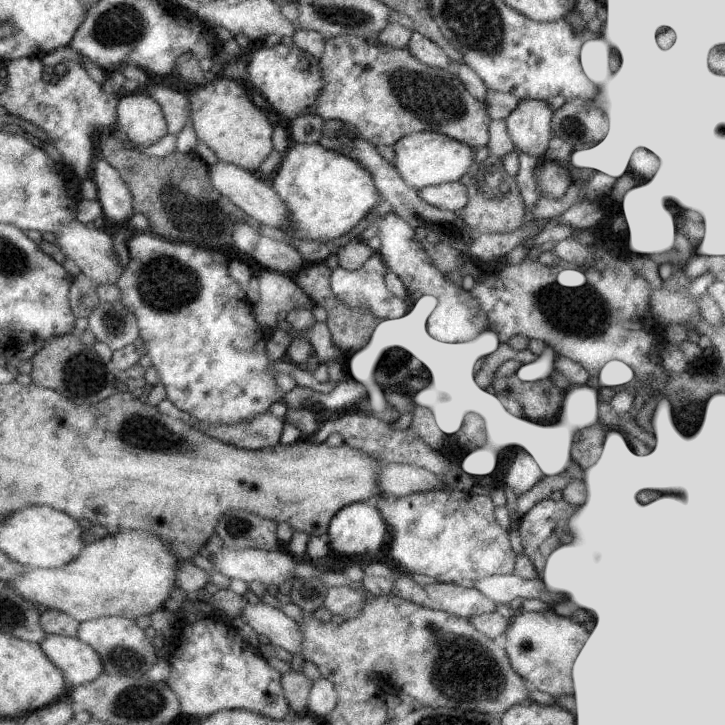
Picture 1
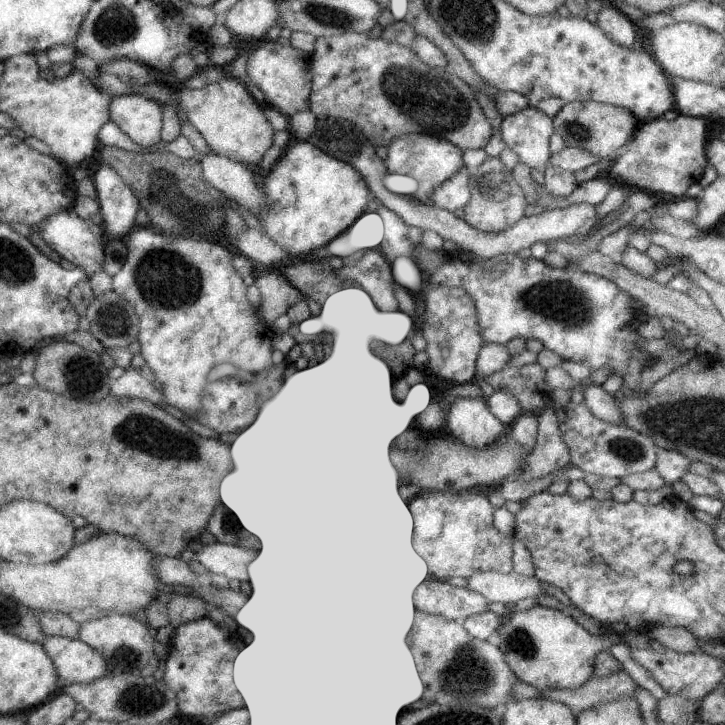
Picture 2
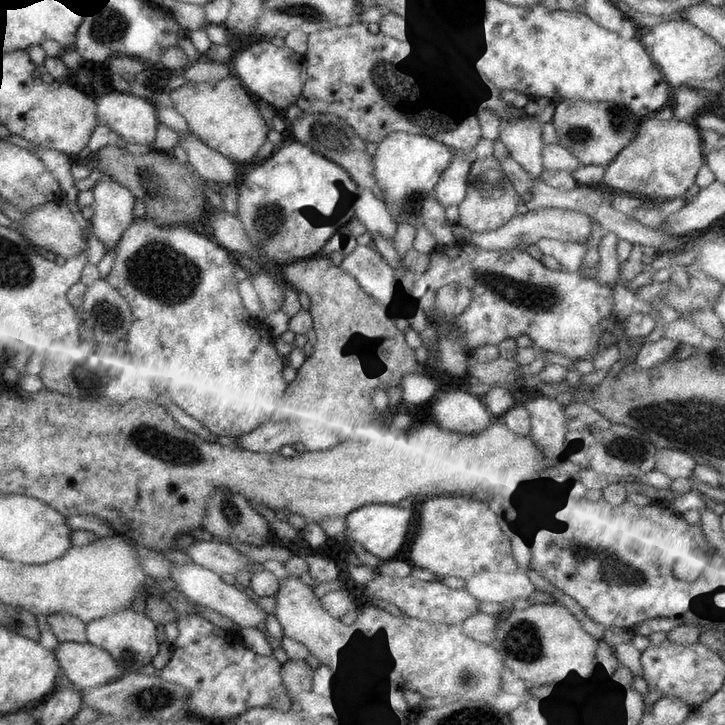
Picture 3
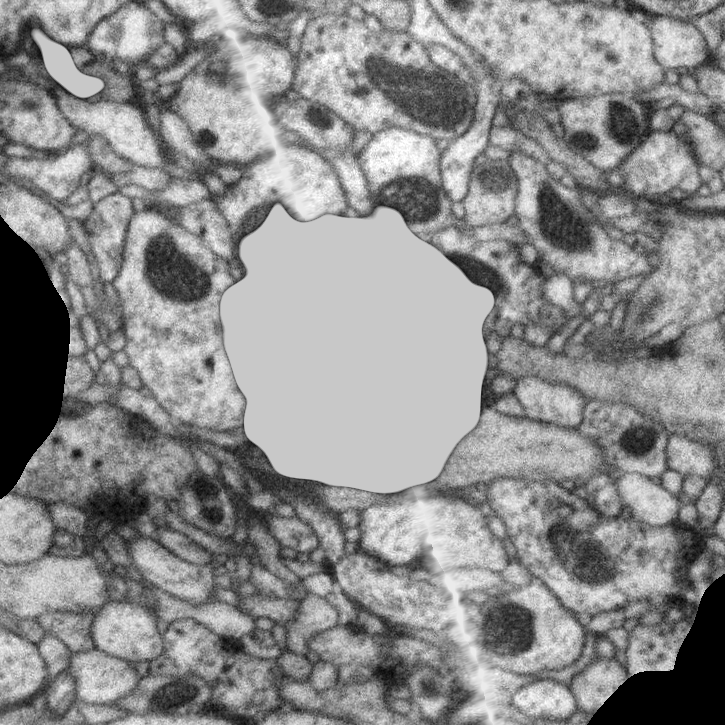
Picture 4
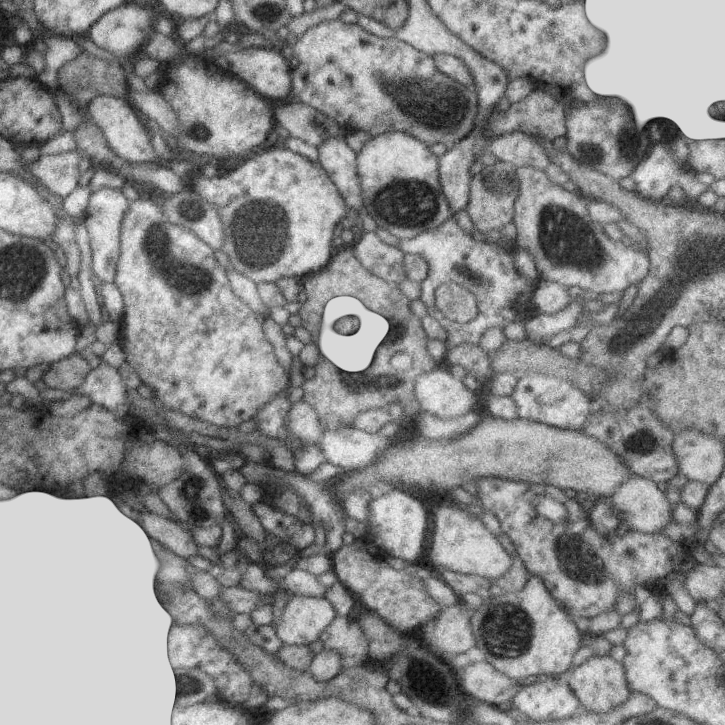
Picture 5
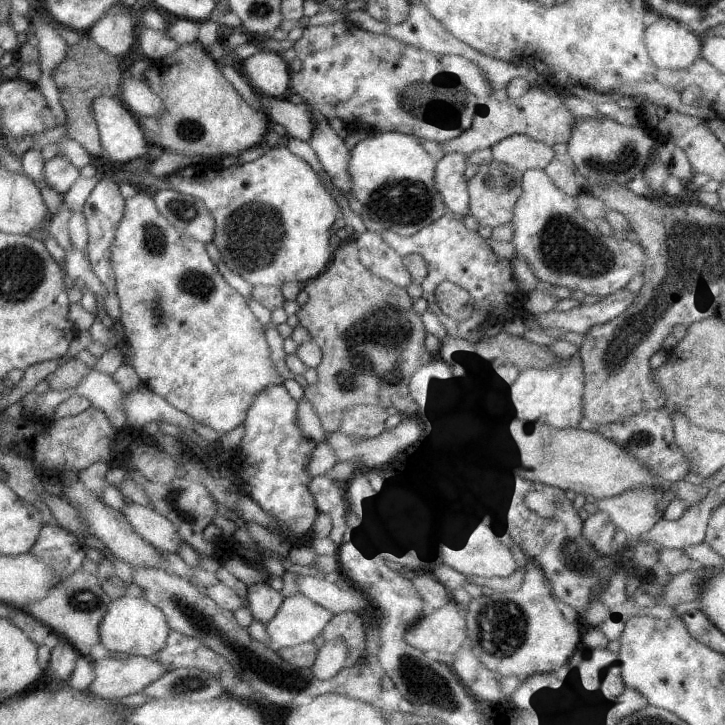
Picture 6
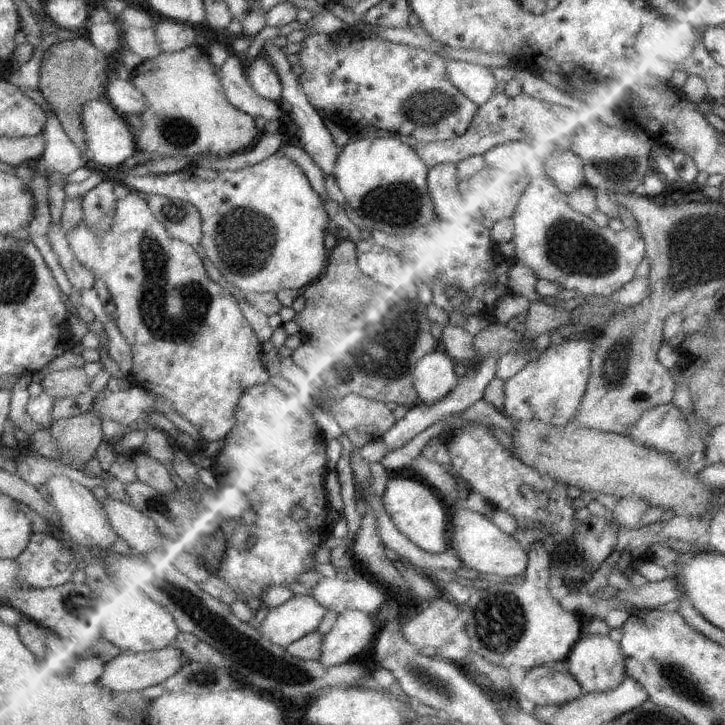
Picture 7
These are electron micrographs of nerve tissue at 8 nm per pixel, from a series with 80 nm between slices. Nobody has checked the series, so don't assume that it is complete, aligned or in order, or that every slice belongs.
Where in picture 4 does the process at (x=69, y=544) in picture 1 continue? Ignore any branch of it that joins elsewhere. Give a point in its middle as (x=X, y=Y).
(x=15, y=529)

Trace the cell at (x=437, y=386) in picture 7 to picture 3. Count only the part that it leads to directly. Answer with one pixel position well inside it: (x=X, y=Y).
(x=464, y=414)

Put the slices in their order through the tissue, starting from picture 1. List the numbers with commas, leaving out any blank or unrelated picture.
1, 2, 3, 4, 5, 6, 7

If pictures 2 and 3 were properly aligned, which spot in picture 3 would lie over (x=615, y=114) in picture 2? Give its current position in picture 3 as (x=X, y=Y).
(x=610, y=112)

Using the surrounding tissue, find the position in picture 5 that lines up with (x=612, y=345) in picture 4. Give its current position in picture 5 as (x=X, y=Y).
(x=614, y=350)

